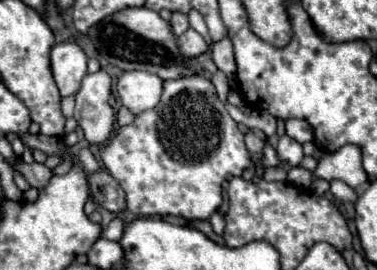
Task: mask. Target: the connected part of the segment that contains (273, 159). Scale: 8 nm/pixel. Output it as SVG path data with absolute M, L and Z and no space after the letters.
M265 141L263 156L261 156L259 164L263 164L263 168L269 168L269 166L279 166L279 164L281 164L281 162L277 160L276 151L273 150L273 146L268 141Z

